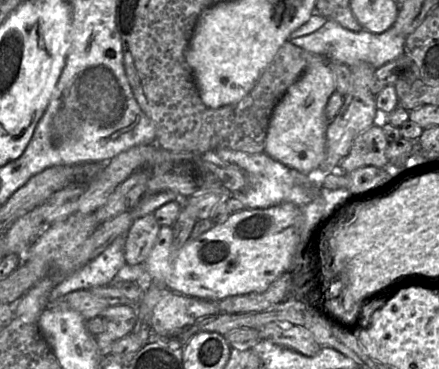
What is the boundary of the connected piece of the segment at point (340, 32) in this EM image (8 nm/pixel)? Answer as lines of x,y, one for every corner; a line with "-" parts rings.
327,20
315,32
291,39
292,44
312,53
323,55
328,63
342,63
350,68
359,63
369,63
374,68
395,60
404,54
405,39
407,36
398,33
392,26
383,33
371,33
366,30
350,31
338,22

